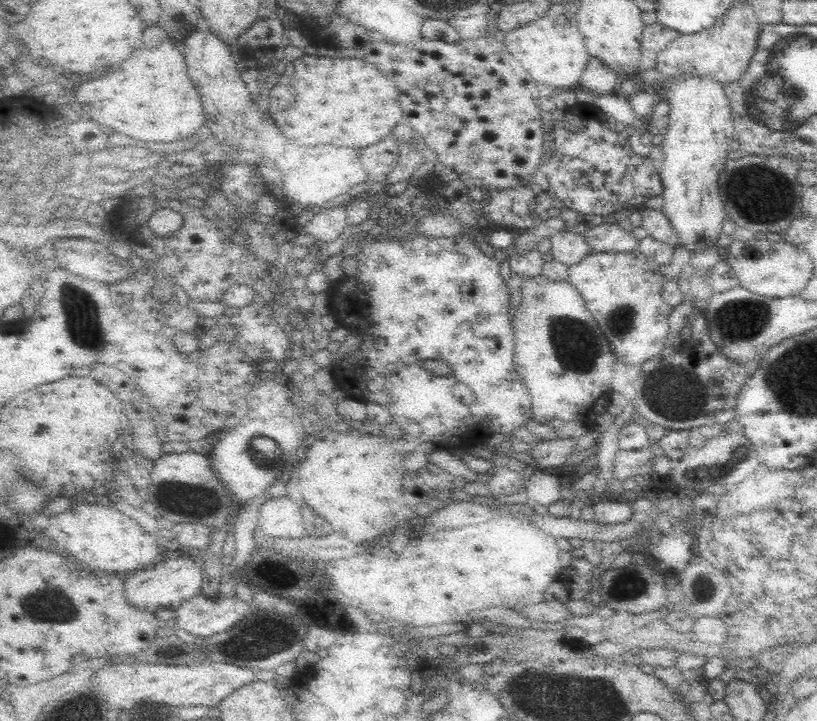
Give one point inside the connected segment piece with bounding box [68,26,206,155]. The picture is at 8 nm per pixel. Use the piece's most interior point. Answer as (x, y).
(119, 101)

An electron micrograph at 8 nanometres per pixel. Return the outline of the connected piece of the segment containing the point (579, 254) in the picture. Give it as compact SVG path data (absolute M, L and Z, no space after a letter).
M559 225L556 234L544 247L549 249L557 262L566 264L569 268L594 254L591 246L586 242L585 233L570 232Z

